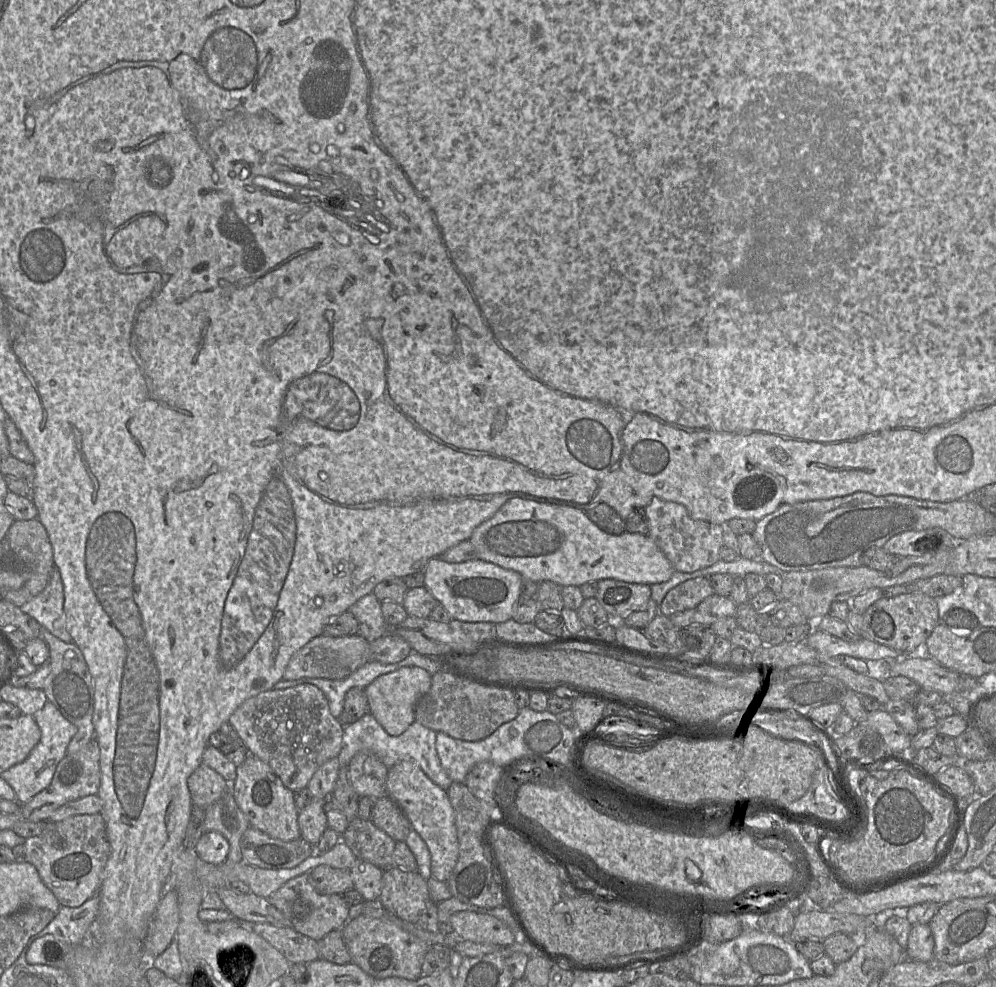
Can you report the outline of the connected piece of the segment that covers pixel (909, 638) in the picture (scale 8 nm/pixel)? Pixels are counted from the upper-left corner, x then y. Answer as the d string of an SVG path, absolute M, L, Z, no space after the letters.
M908 592L885 597L874 602L862 614L864 631L861 637L887 646L902 654L918 654L939 622L938 605L934 598L922 592Z

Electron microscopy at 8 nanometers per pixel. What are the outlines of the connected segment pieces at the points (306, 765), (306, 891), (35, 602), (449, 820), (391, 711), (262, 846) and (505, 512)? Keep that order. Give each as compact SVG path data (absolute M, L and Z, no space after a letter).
M308 683L251 697L233 712L228 722L245 742L247 751L267 763L293 792L307 788L317 769L338 757L342 749L345 726L332 716L325 694Z
M302 874L290 879L271 894L268 900L288 918L297 932L316 941L321 940L333 930L341 929L350 919L350 906L345 902L342 895L320 894L309 882L308 874Z
M55 564L44 590L23 604L20 609L60 640L66 643L73 642L66 629L63 583Z
M403 760L388 770L387 796L401 808L415 830L426 843L431 855L431 875L447 882L459 857L459 842L455 813L447 791L435 784L413 760Z
M402 667L396 671L377 677L365 687L370 713L391 736L401 735L415 722L414 709L417 701L431 687L432 675L420 667Z
M249 827L241 840L243 862L266 869L291 869L316 852L316 847L302 837L282 841Z
M523 498L509 499L491 518L477 526L468 540L475 547L478 559L514 570L523 578L537 583L552 581L561 586L580 587L590 581L615 579L652 585L666 582L675 571L648 535L627 531L612 535L601 530L581 510L540 504Z

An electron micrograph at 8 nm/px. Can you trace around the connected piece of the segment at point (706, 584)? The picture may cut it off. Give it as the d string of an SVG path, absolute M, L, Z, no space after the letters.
M707 577L686 580L667 592L659 605L659 613L670 616L676 612L692 609L713 594L713 588Z

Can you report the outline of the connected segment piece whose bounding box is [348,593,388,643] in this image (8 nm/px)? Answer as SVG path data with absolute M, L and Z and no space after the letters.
M373 593L362 597L348 611L355 616L359 623L358 634L369 643L387 633L388 624L382 615L381 602Z

